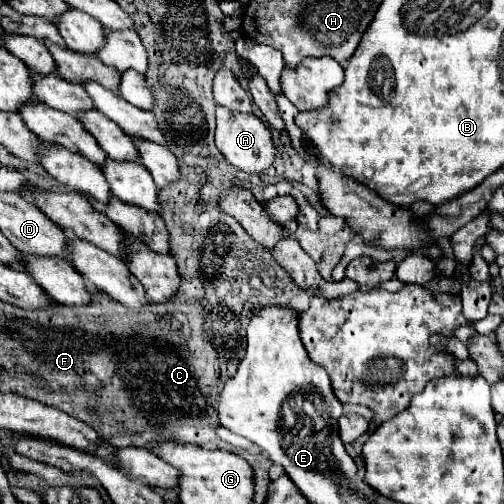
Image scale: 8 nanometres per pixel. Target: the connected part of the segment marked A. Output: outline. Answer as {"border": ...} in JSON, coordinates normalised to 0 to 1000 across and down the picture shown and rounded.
{"border":[[[431,208],[431,256],[427,256],[427,288],[442,304],[442,312],[470,335],[490,343],[522,343],[546,319],[546,288],[538,272],[538,256],[502,224],[462,224],[450,212]]]}

